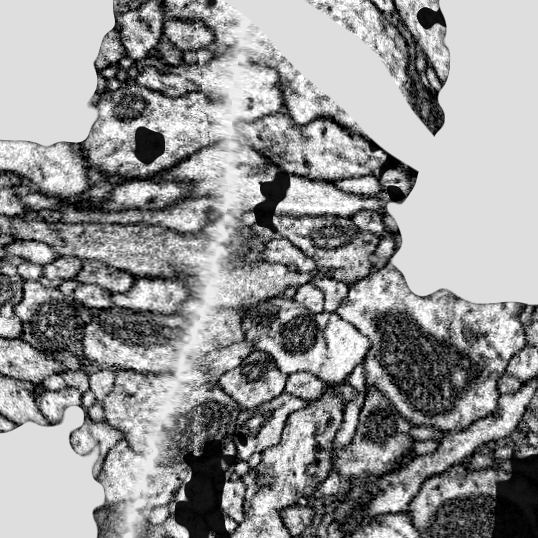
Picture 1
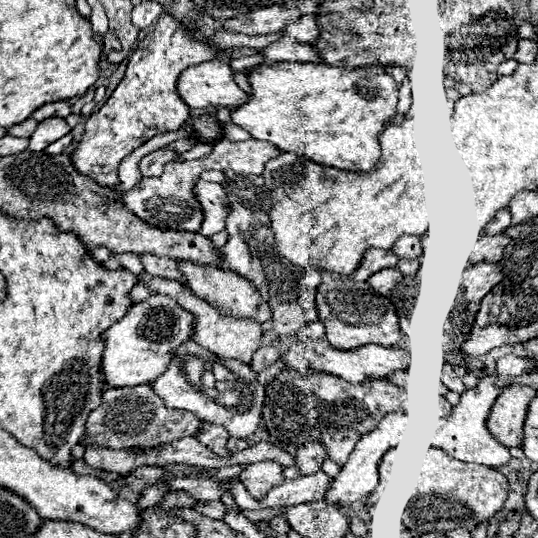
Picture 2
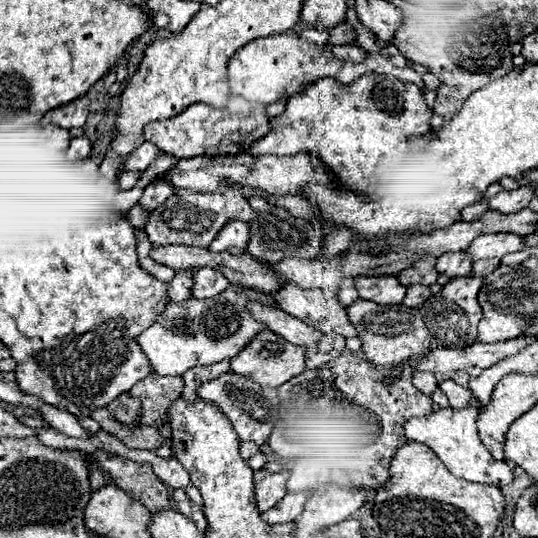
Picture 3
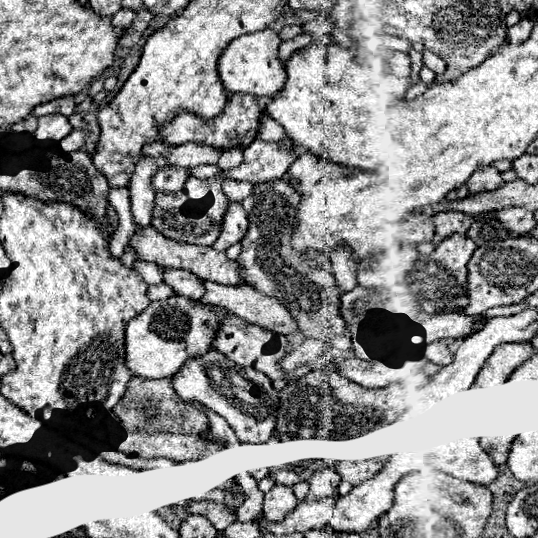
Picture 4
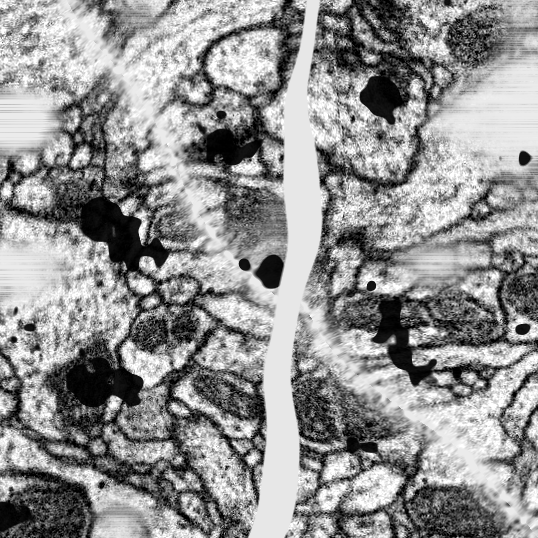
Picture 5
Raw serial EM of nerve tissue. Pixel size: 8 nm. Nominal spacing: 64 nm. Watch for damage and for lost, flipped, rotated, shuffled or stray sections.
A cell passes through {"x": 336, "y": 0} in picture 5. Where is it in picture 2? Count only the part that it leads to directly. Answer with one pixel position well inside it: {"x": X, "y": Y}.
{"x": 260, "y": 22}

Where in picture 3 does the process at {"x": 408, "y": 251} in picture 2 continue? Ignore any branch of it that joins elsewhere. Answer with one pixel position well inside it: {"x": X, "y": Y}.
{"x": 421, "y": 272}

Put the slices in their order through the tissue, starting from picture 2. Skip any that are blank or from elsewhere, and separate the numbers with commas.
2, 4, 5, 3, 1

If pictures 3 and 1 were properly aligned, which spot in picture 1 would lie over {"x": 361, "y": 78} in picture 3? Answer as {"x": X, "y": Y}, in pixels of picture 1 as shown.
{"x": 160, "y": 90}

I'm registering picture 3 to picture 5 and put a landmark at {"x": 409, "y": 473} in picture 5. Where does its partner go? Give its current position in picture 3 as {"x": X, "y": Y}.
{"x": 377, "y": 479}

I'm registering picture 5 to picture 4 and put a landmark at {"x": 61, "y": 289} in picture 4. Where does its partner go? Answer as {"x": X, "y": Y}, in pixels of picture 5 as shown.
{"x": 59, "y": 317}

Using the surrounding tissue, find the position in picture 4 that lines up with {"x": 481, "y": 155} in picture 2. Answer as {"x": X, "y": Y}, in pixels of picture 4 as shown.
{"x": 442, "y": 133}

